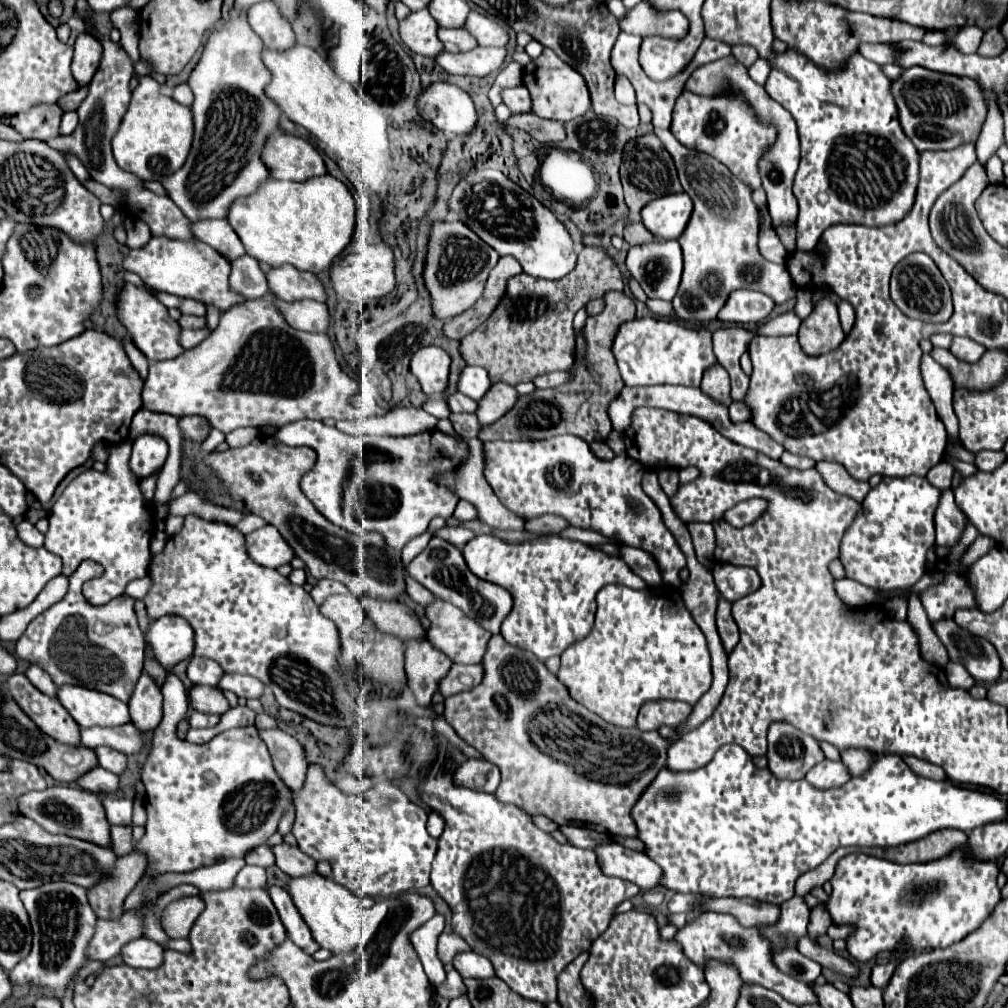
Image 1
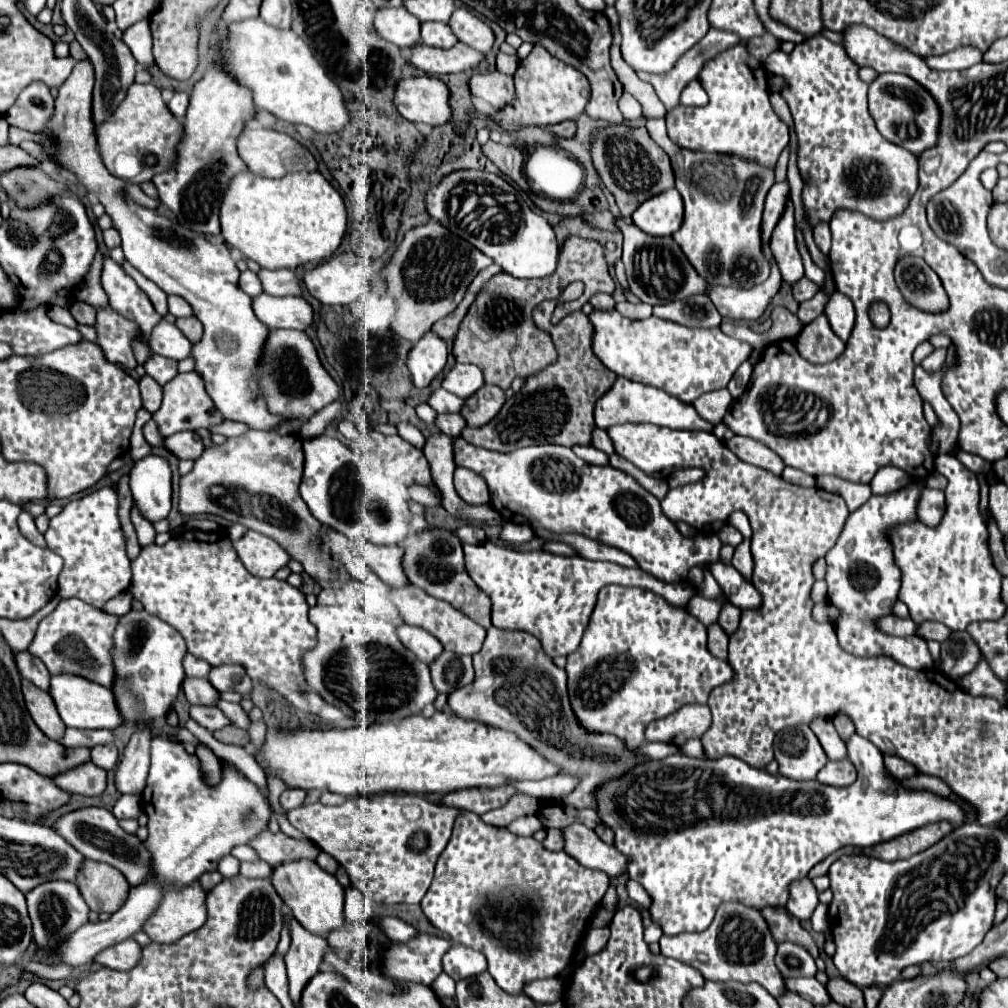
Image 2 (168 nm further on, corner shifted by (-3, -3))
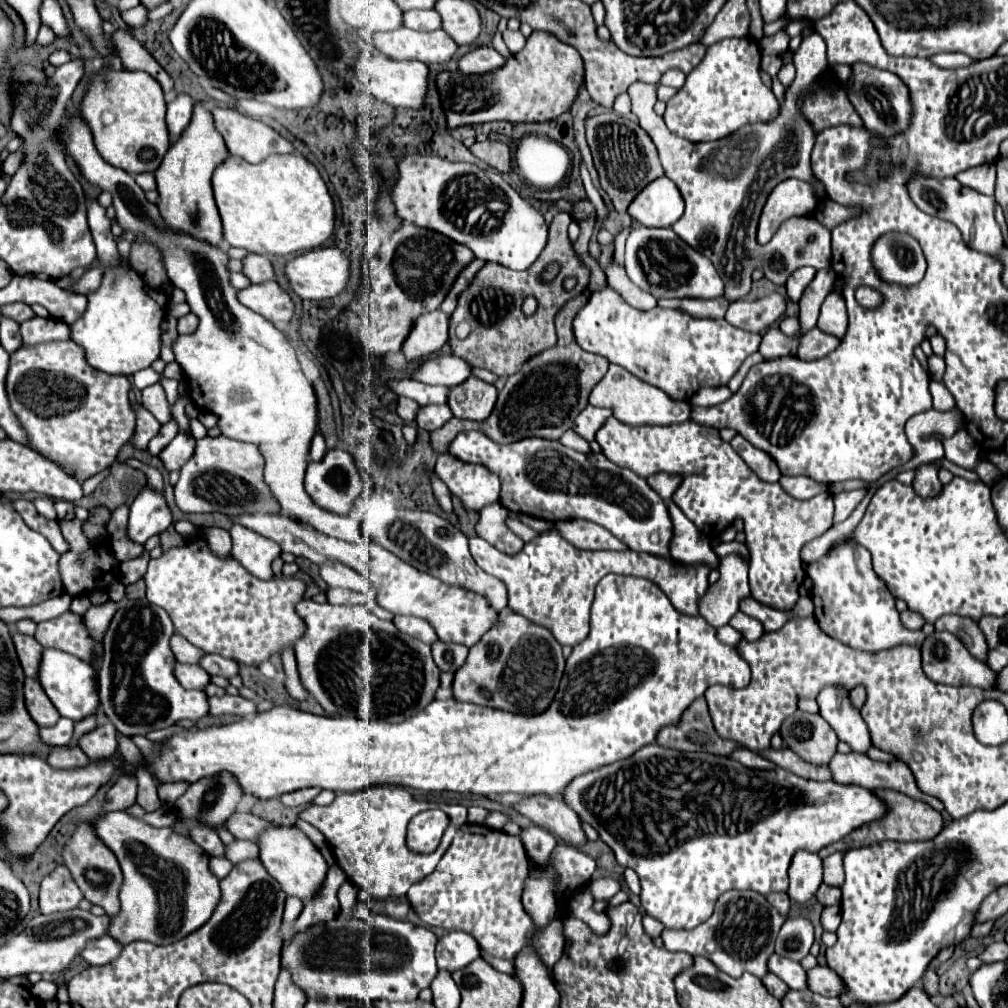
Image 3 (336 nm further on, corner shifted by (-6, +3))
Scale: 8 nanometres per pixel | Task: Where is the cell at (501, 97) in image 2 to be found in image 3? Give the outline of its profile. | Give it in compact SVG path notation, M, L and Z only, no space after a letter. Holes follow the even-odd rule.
M482 45L462 55L458 61L458 69L466 75L468 73L486 73L486 71L498 69L500 65L504 65L504 61L506 59L492 45Z

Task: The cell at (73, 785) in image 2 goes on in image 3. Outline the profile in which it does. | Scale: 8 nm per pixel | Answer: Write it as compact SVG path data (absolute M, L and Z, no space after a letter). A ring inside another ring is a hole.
M54 747L48 757L46 757L50 767L56 769L76 769L76 767L86 767L90 759L80 751L80 747Z

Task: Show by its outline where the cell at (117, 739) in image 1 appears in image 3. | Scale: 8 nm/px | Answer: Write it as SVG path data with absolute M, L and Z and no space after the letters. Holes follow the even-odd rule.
M62 717L54 727L40 727L40 741L44 741L44 745L50 745L50 747L68 745L72 739L72 731L74 731L74 723Z

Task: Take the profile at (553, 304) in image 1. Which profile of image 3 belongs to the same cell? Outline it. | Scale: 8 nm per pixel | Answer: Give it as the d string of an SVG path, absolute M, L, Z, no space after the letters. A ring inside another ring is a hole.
M562 211L552 219L552 223L548 227L548 243L546 243L544 251L540 253L540 257L534 261L534 265L530 265L528 269L512 271L512 269L506 269L496 263L486 263L476 273L476 277L470 281L468 289L464 289L464 293L460 293L456 311L450 317L448 343L454 351L454 355L462 357L464 361L468 361L474 367L492 371L498 377L508 377L508 375L520 371L520 367L532 355L556 345L554 317L568 299L582 293L582 289L588 285L588 277L590 277L590 271L578 261L578 257L572 249L572 241L568 239L566 229L568 229L570 221L572 221L572 217ZM552 261L558 261L562 265L562 269L552 283L542 283L538 279L540 271ZM566 277L576 277L576 285L570 291L566 291L562 285ZM526 295L532 295L538 301L538 309L530 317L520 311L522 299ZM460 321L468 321L468 325L470 325L470 333L464 339L458 339L454 333L454 329Z

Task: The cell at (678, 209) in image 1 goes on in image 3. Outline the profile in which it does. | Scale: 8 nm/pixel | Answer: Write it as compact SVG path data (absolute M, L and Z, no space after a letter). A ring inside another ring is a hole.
M660 177L634 197L628 213L644 227L672 227L684 213L684 201L676 185Z

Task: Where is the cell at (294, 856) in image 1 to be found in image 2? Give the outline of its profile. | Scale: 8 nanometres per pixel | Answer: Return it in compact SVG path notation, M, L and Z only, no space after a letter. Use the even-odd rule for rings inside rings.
M265 831L265 835L259 835L251 847L271 867L279 867L301 859L315 861L319 855L319 847L313 843L297 841L293 837L287 837L285 833L271 833L271 831Z

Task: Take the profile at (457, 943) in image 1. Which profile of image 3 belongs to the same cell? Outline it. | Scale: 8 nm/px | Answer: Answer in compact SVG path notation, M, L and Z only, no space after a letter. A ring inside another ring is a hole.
M338 915L292 935L282 949L282 967L290 971L294 985L304 991L306 999L352 999L366 1005L380 999L414 1001L438 973L434 957L436 941L430 929L388 915L374 915L372 923Z

